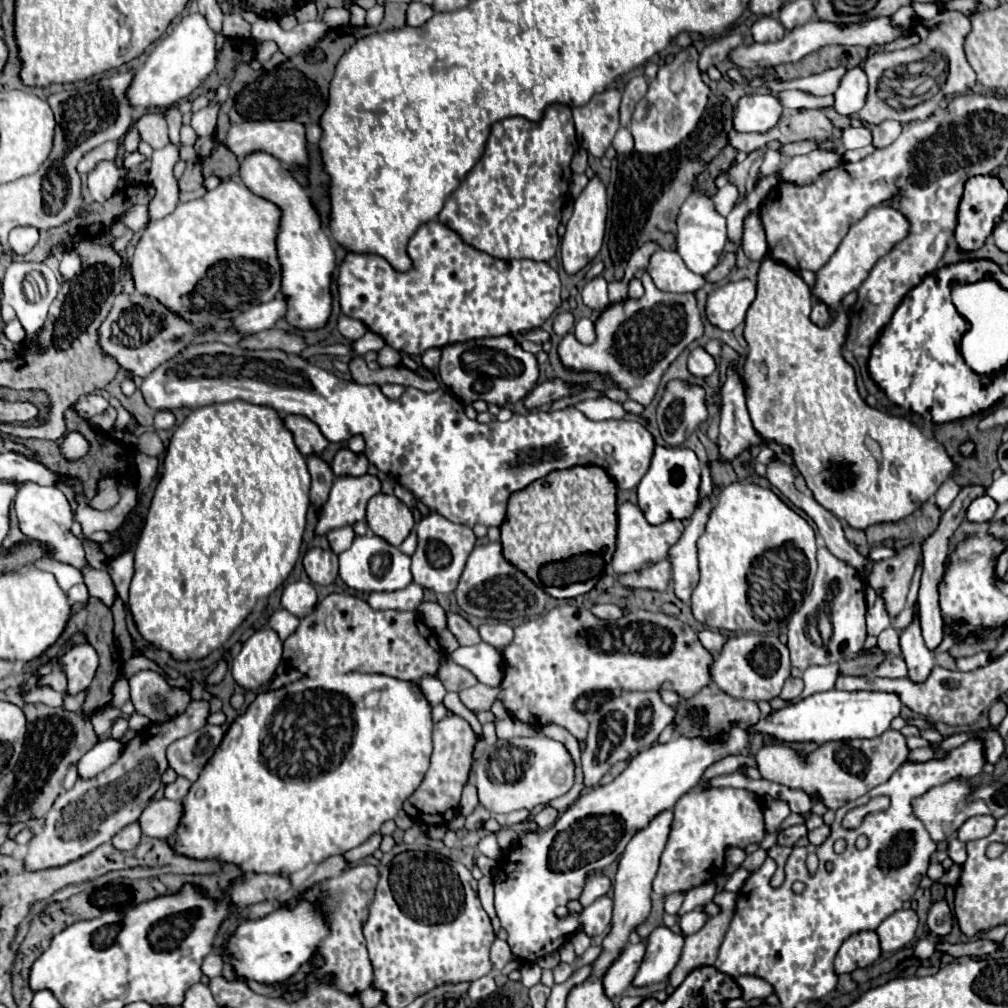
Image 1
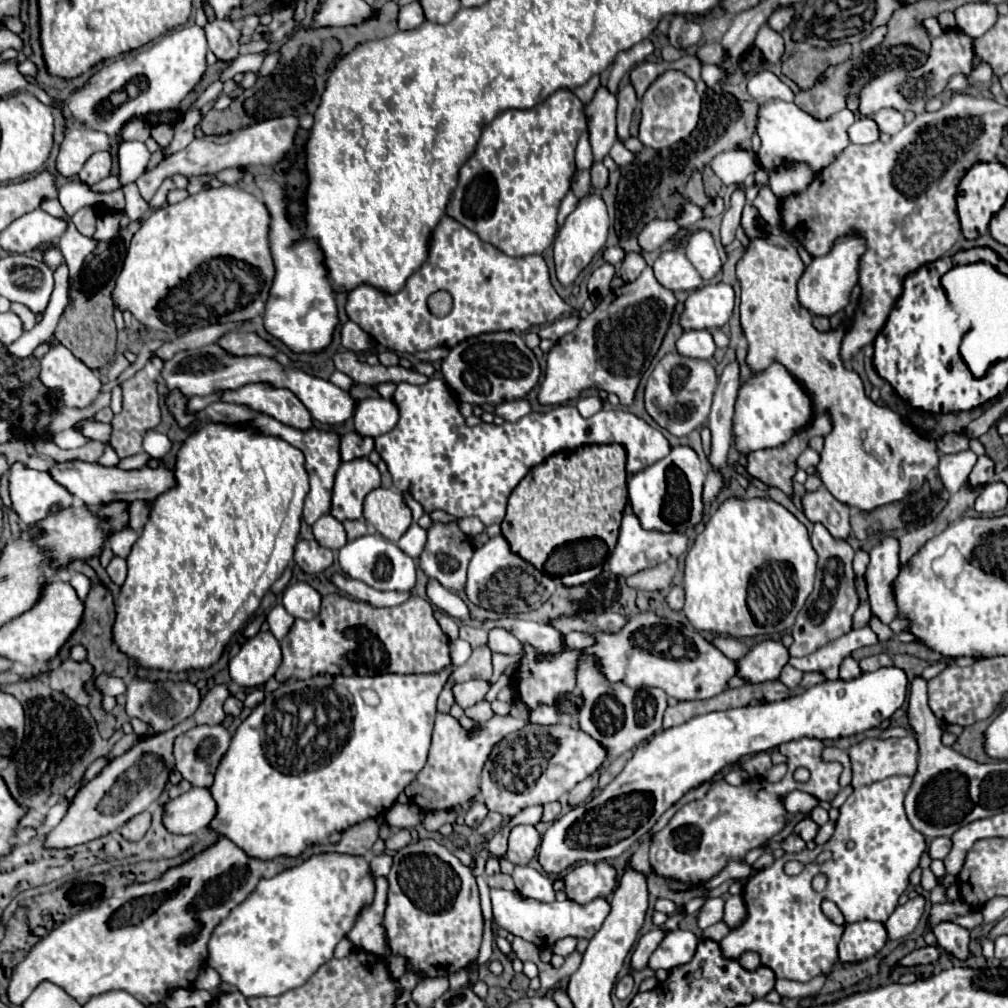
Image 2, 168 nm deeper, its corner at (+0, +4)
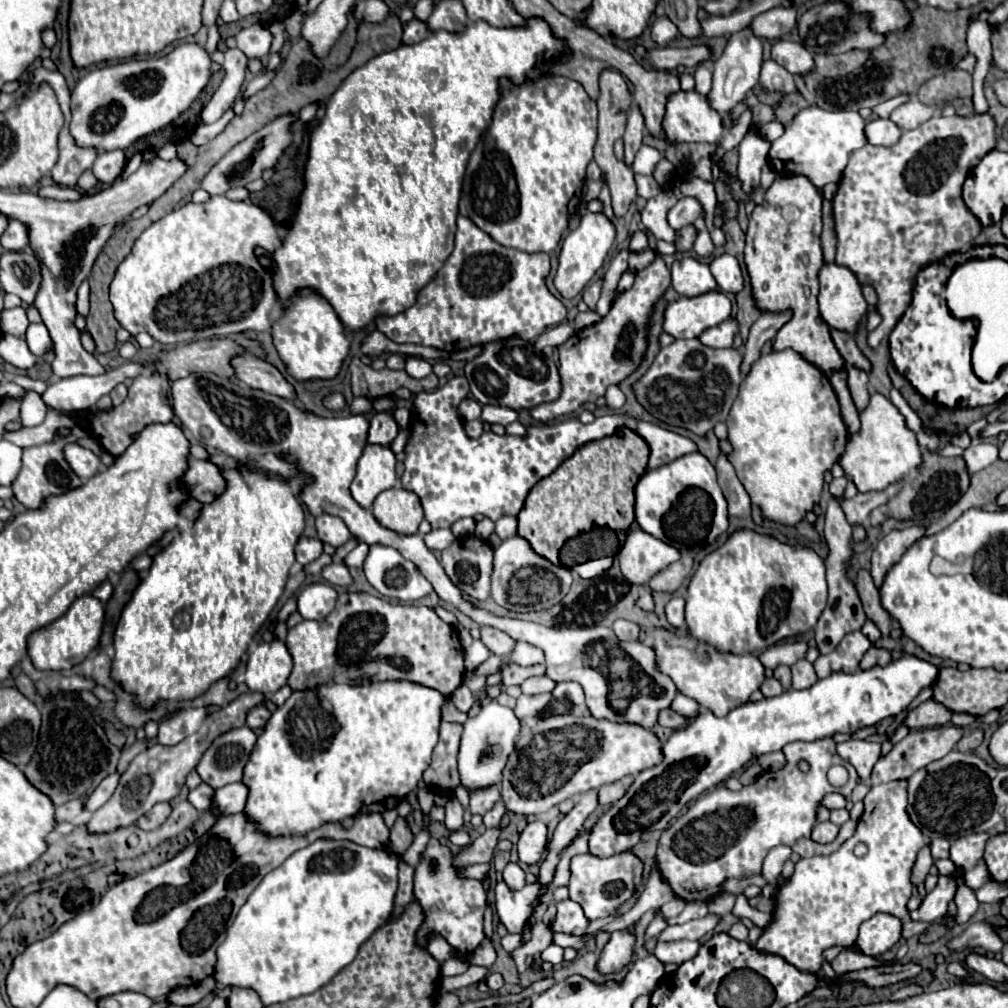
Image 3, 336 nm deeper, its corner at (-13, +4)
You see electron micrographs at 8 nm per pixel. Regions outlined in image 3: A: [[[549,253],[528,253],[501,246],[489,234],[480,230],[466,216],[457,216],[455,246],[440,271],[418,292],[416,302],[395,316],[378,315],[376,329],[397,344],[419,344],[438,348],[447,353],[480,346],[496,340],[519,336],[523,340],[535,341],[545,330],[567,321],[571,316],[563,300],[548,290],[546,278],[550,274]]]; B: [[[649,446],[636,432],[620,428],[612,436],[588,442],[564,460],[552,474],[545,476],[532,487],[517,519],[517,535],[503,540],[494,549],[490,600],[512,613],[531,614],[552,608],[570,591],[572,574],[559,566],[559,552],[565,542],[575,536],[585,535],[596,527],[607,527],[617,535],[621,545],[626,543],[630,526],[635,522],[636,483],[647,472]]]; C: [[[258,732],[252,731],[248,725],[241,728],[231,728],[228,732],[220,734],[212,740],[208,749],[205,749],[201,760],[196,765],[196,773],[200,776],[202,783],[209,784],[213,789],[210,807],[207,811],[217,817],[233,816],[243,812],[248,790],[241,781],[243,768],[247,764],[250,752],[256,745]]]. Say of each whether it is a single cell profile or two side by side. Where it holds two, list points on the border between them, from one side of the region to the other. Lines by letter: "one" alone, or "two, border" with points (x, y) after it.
A: one
B: two, border (516, 535), (523, 537), (539, 555), (558, 565)
C: two, border (241, 781), (226, 783), (213, 789)

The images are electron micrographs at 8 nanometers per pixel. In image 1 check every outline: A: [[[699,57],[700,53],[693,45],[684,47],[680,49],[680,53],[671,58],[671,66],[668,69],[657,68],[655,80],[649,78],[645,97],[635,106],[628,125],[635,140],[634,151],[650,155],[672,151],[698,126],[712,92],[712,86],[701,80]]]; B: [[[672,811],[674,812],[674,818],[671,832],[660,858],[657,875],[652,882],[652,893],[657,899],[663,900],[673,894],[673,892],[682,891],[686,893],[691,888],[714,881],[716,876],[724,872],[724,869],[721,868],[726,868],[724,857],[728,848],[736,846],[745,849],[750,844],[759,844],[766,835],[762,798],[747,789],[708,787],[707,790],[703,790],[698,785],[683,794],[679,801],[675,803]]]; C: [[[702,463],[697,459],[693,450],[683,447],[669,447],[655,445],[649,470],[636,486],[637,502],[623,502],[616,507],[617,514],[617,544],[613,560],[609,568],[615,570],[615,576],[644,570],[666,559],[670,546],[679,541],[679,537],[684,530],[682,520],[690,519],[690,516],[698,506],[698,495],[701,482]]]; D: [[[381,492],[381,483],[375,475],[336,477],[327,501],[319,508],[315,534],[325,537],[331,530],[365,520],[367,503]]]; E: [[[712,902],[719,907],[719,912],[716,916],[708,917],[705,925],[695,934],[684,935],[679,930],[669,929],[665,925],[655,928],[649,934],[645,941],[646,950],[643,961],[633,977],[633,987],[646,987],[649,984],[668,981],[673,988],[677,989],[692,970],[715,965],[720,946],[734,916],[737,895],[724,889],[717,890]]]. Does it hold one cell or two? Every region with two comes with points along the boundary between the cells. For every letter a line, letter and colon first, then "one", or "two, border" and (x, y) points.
A: one
B: one
C: two, border (637, 502), (649, 523), (657, 524), (671, 518), (681, 520)
D: one
E: two, border (684, 935), (680, 955), (668, 973), (668, 980)

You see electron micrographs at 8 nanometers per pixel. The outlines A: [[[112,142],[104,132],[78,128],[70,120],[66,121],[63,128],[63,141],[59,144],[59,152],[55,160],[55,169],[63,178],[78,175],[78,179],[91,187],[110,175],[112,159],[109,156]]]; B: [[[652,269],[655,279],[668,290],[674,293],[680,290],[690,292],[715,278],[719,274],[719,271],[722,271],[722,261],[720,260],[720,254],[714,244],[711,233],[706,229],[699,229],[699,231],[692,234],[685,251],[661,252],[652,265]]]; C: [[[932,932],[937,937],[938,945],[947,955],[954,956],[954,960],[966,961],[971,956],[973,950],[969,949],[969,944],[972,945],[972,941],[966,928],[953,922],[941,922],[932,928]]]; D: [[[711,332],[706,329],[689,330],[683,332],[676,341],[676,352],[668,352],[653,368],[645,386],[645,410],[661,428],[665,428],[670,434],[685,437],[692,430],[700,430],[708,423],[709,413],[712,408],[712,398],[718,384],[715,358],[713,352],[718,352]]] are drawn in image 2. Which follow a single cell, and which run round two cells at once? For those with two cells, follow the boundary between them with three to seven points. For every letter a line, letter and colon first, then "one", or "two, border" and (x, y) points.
A: two, border (104, 151), (95, 151), (84, 162), (78, 174)
B: two, border (685, 251), (688, 261), (704, 282)
C: one
D: two, border (676, 352), (678, 351), (689, 357), (714, 360)

